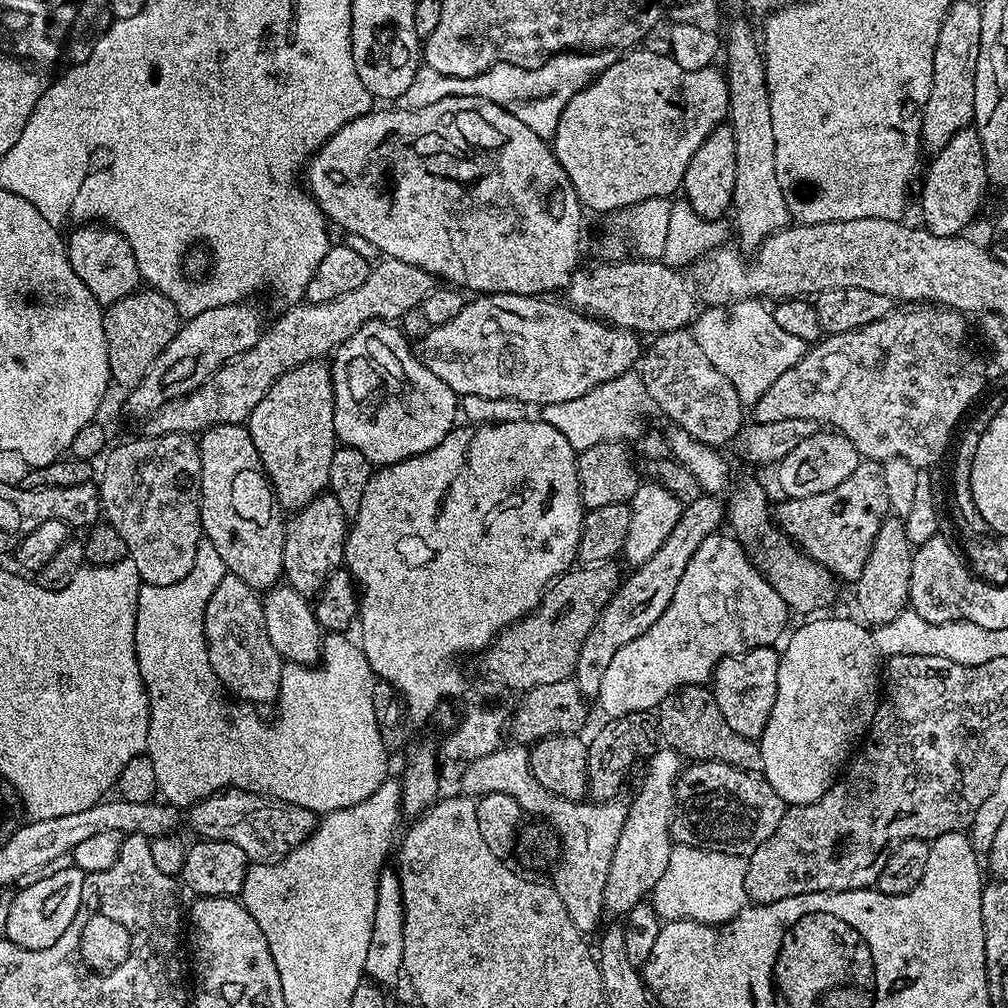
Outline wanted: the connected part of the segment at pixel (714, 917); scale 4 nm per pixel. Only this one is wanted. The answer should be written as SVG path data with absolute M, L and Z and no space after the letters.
M676 844L666 866L666 874L658 878L654 890L650 893L650 903L664 922L693 920L723 926L739 912L743 912L749 903L746 894L747 869L748 862L745 857Z

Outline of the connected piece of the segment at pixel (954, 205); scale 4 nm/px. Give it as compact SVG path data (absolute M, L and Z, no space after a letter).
M975 127L958 130L958 134L954 134L954 138L950 138L950 142L946 142L946 146L942 146L931 159L924 176L924 189L920 192L923 227L935 236L961 235L964 227L975 218L984 200L984 187L990 184L982 138L978 138Z

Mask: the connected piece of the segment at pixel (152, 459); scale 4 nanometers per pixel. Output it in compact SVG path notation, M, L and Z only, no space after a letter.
M187 432L143 442L120 444L103 457L104 469L98 472L102 516L122 534L128 559L138 566L143 583L174 586L174 582L182 582L194 570L198 546L204 536L200 517L200 445Z

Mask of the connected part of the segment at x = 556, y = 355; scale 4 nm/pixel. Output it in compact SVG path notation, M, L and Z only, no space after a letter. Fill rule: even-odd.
M494 292L491 294L480 294L475 298L469 299L462 310L458 310L458 315L450 318L450 322L437 324L432 327L430 334L426 338L418 341L418 355L421 362L430 370L430 374L438 374L446 386L456 393L457 397L476 394L483 398L492 399L517 399L527 406L543 406L550 403L567 402L570 399L579 398L587 391L593 390L600 383L608 382L611 379L618 378L624 372L631 372L637 367L638 361L642 355L641 337L631 330L621 330L615 326L609 326L607 323L599 322L597 319L589 318L585 313L569 306L567 303L555 304L555 299L541 298L538 296L519 296L509 292Z

